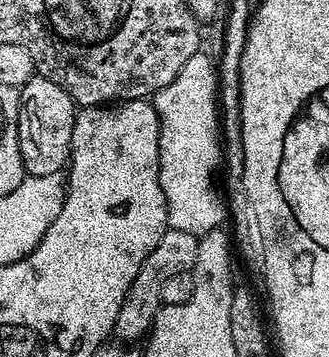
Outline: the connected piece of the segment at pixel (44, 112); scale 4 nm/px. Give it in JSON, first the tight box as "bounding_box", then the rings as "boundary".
{"bounding_box":[18,73,76,176],"boundary":[[[37,73],[19,90],[18,100],[18,140],[24,169],[27,176],[45,175],[48,171],[46,155],[66,157],[70,154],[76,104],[69,93],[56,85],[56,81]]]}

